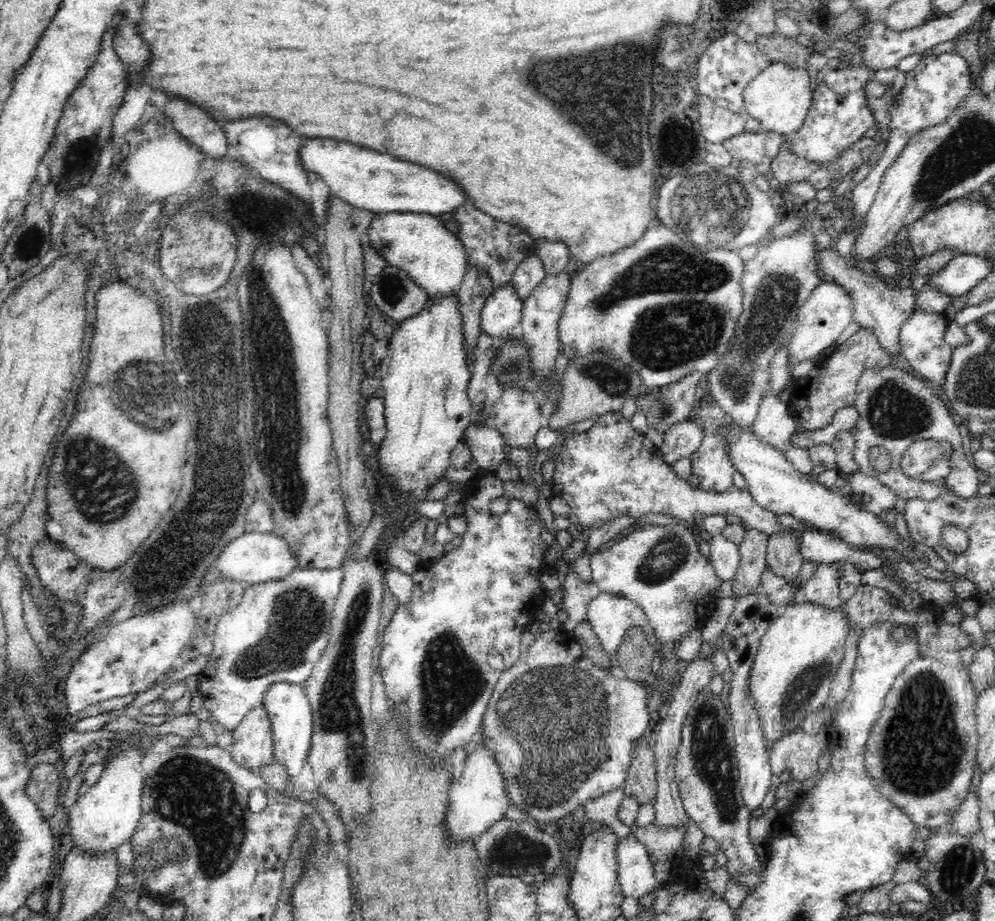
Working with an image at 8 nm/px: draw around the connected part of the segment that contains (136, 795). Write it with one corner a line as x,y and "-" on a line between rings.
134,746
129,750
116,751
117,755
100,771
98,782
83,795
79,795
68,812
73,848
89,854
102,854
106,850
117,850
131,838
142,816
141,794
144,784
141,771
146,752

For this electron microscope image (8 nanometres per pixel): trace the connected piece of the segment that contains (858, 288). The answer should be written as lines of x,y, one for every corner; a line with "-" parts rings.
818,245
815,252
820,273
826,274
829,280
835,281
851,295
853,304
852,320
861,327
874,331
883,350
891,356
899,356
902,351
899,344
899,332
904,321
914,312
916,292
912,284
907,283
899,288
888,287
884,281
873,277
864,266
851,263
850,258
842,257
836,247
826,249

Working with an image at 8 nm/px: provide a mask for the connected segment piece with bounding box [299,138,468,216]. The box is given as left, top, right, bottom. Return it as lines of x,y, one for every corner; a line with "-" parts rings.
307,138
299,148
299,160
307,172
315,172
328,184
331,195
344,203
370,212
415,212
440,215
454,212
468,202
466,192
453,180
410,164
396,160
394,155
372,152
364,146
348,144
334,138

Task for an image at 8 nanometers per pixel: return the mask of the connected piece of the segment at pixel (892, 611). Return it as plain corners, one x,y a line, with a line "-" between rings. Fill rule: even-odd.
860,586
843,606
848,628
866,630
877,623
911,624
915,628
918,656
896,678
890,692
885,696
879,717
871,724
865,747
863,764
865,773
884,798
893,802
912,822
930,829
947,827
960,811
960,804
970,792
970,782
976,768
978,748
975,721
977,696
970,681
967,667
960,659
958,636
961,626
947,622
942,610
928,612
920,607
907,612
893,593
882,588

